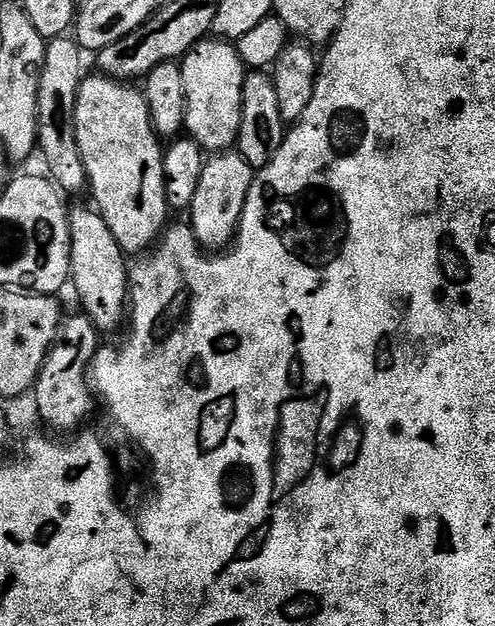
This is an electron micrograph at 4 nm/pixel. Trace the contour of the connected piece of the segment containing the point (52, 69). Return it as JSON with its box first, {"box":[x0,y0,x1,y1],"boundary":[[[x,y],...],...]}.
{"box":[37,36,87,194],"boundary":[[[73,36],[53,38],[46,46],[46,58],[40,75],[40,87],[38,88],[38,148],[37,152],[42,153],[42,161],[46,164],[45,172],[49,180],[53,181],[59,190],[67,194],[78,193],[87,188],[86,168],[84,159],[80,155],[80,147],[76,143],[76,131],[74,130],[74,116],[76,115],[76,99],[78,89],[82,86],[84,72],[82,73],[83,50],[79,49],[78,42]]]}

